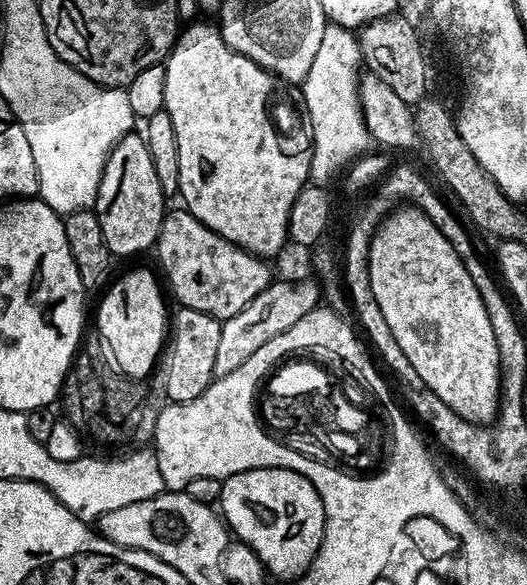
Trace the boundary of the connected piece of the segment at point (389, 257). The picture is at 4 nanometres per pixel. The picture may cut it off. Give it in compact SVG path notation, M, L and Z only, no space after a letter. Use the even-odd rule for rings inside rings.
M400 206L383 220L372 237L368 271L377 306L402 352L417 369L424 388L465 421L494 424L501 394L497 337L493 337L493 325L489 325L483 294L441 229L437 229L437 225L433 225L417 206Z

